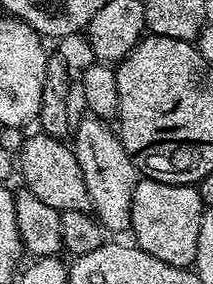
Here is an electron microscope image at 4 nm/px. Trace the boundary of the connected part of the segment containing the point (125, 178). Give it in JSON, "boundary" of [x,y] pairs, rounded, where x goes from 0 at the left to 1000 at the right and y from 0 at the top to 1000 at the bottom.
{"boundary":[[[394,415],[366,447],[343,451],[338,514],[357,567],[376,567],[376,609],[394,609],[394,655],[413,665],[441,768],[502,817],[587,817],[610,792],[620,680],[638,680],[657,606],[620,553],[601,553],[540,451],[493,419]]]}

